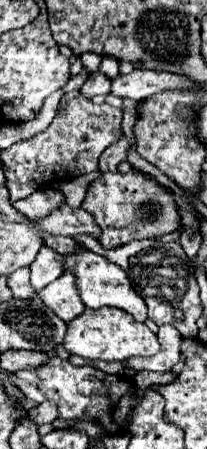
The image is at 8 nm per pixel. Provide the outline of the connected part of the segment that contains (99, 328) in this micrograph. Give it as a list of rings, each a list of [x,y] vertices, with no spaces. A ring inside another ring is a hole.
[[[86,308],[78,318],[68,322],[68,332],[62,344],[70,354],[104,362],[126,362],[132,356],[154,356],[160,350],[156,334],[144,322],[136,322],[132,314],[120,308]]]

